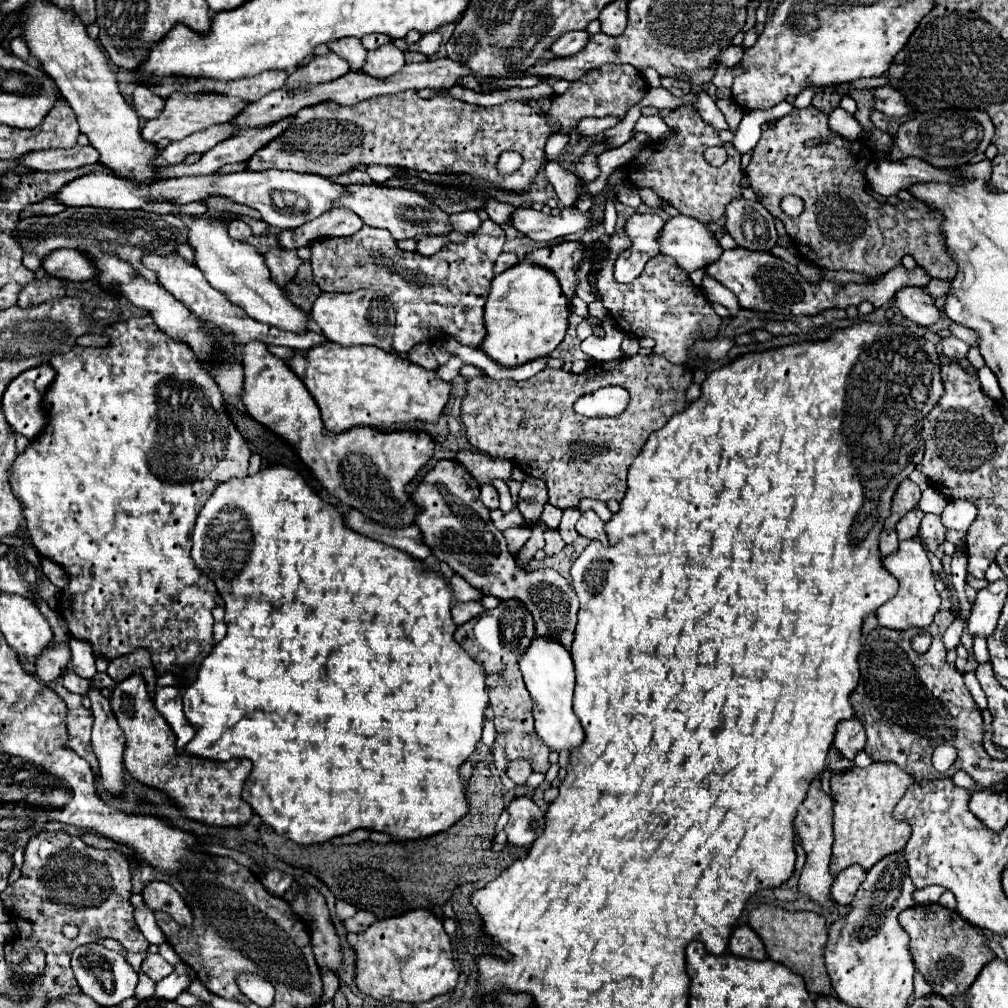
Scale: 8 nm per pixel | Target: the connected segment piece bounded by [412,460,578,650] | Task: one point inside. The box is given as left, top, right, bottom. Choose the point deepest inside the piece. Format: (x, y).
(454, 523)

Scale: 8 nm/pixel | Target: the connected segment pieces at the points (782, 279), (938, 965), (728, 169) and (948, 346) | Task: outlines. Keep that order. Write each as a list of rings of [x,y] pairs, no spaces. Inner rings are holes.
[[[732,248],[732,250],[722,250],[722,256],[718,258],[718,262],[710,264],[706,268],[706,272],[716,278],[722,286],[726,286],[728,290],[732,290],[738,298],[738,304],[742,308],[748,310],[760,310],[760,312],[778,312],[778,314],[818,314],[826,308],[846,308],[850,304],[858,306],[864,300],[870,300],[876,308],[884,306],[888,300],[894,298],[894,292],[898,292],[898,288],[906,288],[906,286],[918,286],[918,288],[926,288],[926,284],[932,280],[930,276],[926,276],[924,268],[914,268],[914,270],[906,270],[902,264],[892,268],[890,272],[882,274],[880,278],[876,278],[874,282],[866,282],[866,284],[836,284],[836,282],[818,282],[818,284],[810,284],[806,282],[796,266],[790,266],[788,262],[784,262],[782,258],[774,256],[772,252],[746,252],[746,248]]]
[[[924,904],[904,910],[898,920],[910,934],[910,954],[916,972],[920,972],[936,992],[944,992],[944,996],[954,996],[954,992],[956,996],[964,994],[972,986],[980,970],[996,958],[996,954],[986,946],[988,938],[984,930],[974,928],[970,922],[962,920],[956,910],[948,910],[940,904]]]
[[[680,106],[670,110],[664,116],[664,122],[674,130],[670,138],[662,142],[652,142],[640,150],[640,154],[626,166],[628,180],[638,188],[654,188],[658,196],[670,202],[680,214],[692,216],[702,224],[720,222],[724,208],[730,200],[740,198],[740,180],[742,180],[742,154],[732,146],[720,142],[716,130],[708,126],[700,114],[690,106]],[[708,146],[724,146],[728,150],[728,160],[720,168],[712,168],[702,158],[702,152]]]
[[[950,336],[950,338],[944,338],[944,340],[942,340],[942,352],[944,352],[944,356],[954,358],[954,360],[966,358],[968,348],[970,348],[970,346],[968,346],[966,342],[962,342],[962,340],[954,338],[954,336]]]

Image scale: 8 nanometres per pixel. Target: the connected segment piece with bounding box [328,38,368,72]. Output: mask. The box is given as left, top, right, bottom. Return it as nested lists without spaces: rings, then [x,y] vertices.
[[[344,38],[344,40],[334,40],[328,44],[328,48],[342,56],[342,60],[346,60],[350,64],[352,70],[360,70],[362,64],[366,64],[366,54],[368,50],[362,46],[362,42],[358,38]]]

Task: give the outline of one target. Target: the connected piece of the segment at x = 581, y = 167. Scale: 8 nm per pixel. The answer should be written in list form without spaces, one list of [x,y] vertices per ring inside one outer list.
[[[596,144],[596,146],[592,146],[590,152],[586,154],[586,158],[576,166],[574,172],[578,174],[578,178],[580,178],[582,182],[590,182],[590,180],[594,180],[594,178],[600,174],[600,168],[598,168],[596,156],[598,156],[600,152],[604,152],[604,150],[608,150],[606,144]]]

